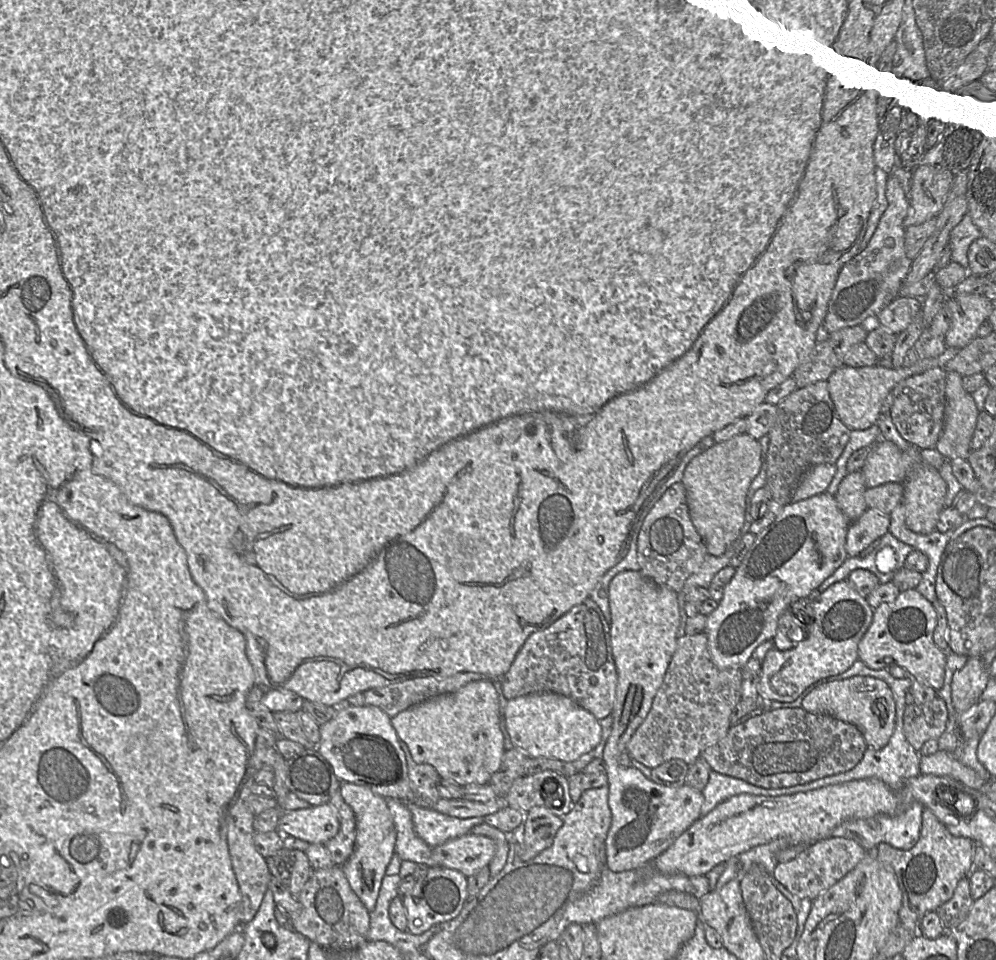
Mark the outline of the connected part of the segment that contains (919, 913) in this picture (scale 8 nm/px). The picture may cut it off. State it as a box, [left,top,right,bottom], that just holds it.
[874,808,976,930]

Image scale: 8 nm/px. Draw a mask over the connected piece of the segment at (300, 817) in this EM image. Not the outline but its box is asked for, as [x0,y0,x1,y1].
[277,804,339,844]

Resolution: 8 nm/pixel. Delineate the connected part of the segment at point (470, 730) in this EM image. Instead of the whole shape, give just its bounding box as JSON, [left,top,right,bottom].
[391,679,504,787]

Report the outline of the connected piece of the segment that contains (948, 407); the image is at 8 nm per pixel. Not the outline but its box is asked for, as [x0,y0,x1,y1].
[935,372,980,461]

